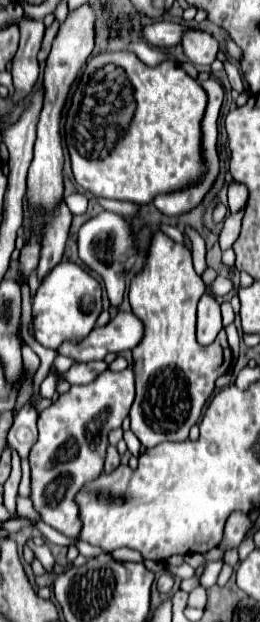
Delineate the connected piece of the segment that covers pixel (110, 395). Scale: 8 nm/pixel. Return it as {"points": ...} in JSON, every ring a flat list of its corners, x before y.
{"points":[[105,370,91,384,71,386,69,392,61,394,57,402,39,414,37,428,39,438,29,452,31,462,31,502,41,522,59,530,61,534,75,538,79,534,79,508,75,494,81,486,103,472,103,460,107,450,107,434,119,428,129,416,129,408,135,396,133,370,121,372]]}

